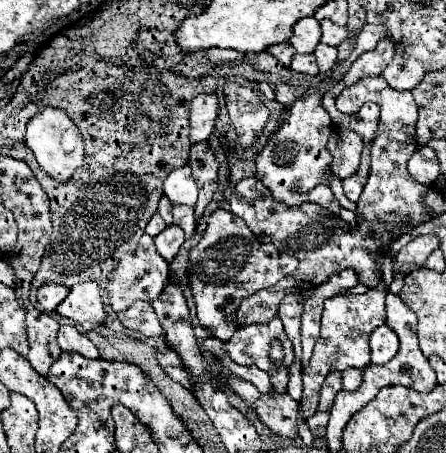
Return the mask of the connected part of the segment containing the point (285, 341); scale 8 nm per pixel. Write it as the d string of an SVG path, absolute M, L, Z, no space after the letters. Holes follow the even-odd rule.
M273 317L273 319L271 319L269 323L265 323L265 325L253 323L253 325L237 327L237 331L233 333L233 337L225 343L225 349L227 349L229 357L231 357L235 363L239 363L239 365L257 365L259 369L267 371L269 375L273 375L273 373L277 371L277 381L271 381L271 383L273 383L275 391L285 393L285 389L287 389L287 381L289 381L289 367L291 367L291 363L293 363L293 345L291 345L289 337L285 337L283 323L281 323L279 317ZM273 341L279 341L281 347L285 349L281 365L275 365L275 363L271 361L271 357L269 357L269 349L271 349L271 345L273 345Z

